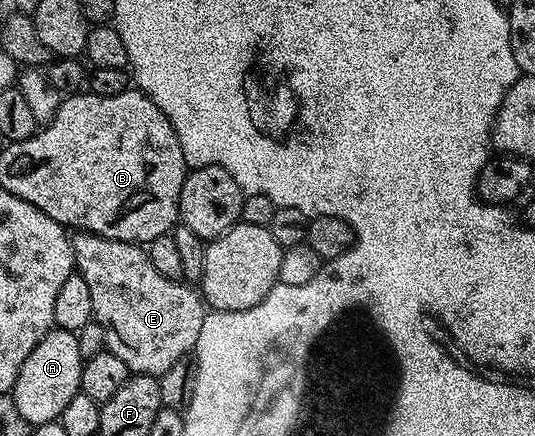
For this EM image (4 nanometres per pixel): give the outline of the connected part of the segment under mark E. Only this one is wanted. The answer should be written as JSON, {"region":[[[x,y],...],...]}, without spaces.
{"region":[[[83,231],[73,237],[72,243],[77,275],[88,282],[94,319],[106,331],[106,348],[121,358],[134,374],[161,378],[169,368],[179,367],[181,360],[178,359],[185,352],[193,353],[200,338],[200,326],[207,314],[201,295],[195,289],[193,292],[189,283],[164,278],[164,274],[152,266],[145,247]]]}

